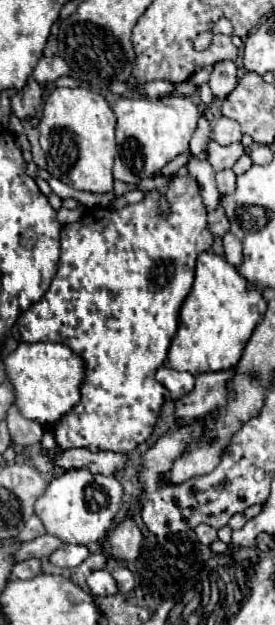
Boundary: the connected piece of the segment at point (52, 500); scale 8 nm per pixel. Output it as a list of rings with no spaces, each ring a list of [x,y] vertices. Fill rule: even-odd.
[[[68,470],[48,484],[46,494],[36,500],[34,512],[42,520],[48,534],[66,544],[88,546],[90,542],[102,540],[114,526],[114,518],[122,508],[122,494],[122,484],[114,476],[94,476],[88,470]]]

